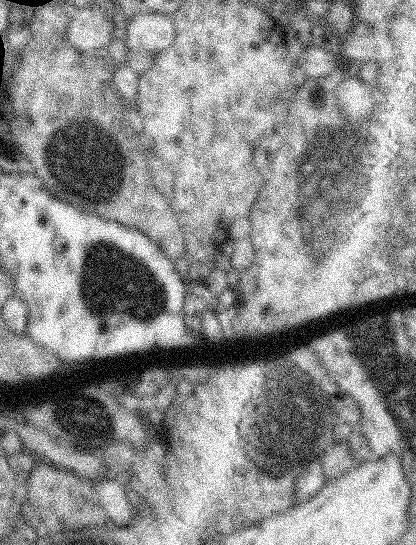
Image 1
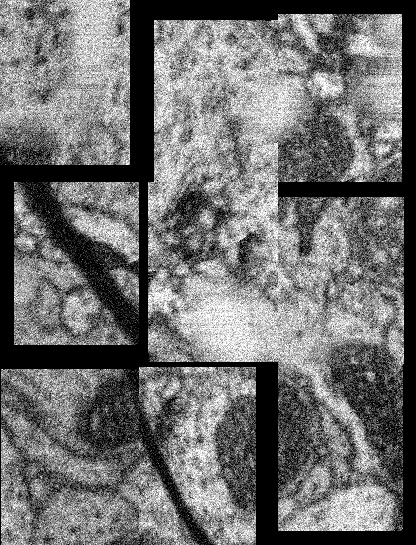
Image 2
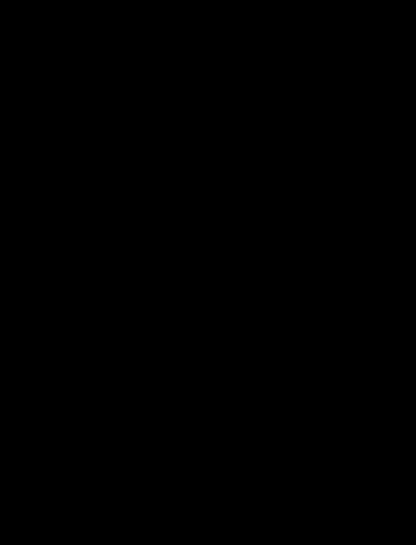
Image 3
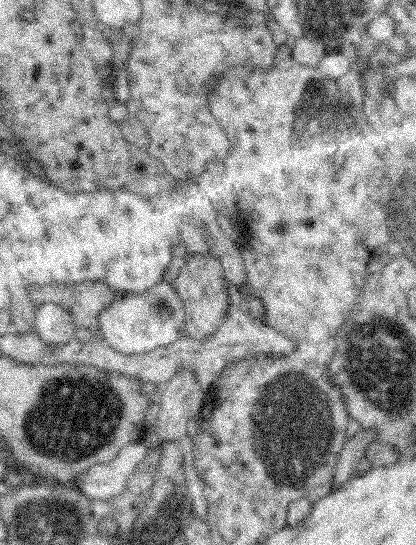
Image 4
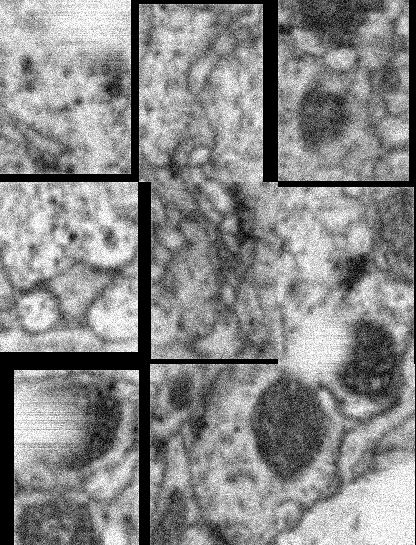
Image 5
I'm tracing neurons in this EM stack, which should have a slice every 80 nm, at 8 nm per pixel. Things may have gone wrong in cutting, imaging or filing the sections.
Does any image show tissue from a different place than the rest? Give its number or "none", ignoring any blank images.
none

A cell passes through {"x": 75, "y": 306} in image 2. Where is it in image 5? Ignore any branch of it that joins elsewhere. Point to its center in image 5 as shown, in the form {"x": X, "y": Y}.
{"x": 39, "y": 308}

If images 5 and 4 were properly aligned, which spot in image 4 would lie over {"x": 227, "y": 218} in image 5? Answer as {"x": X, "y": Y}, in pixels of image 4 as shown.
{"x": 227, "y": 214}

